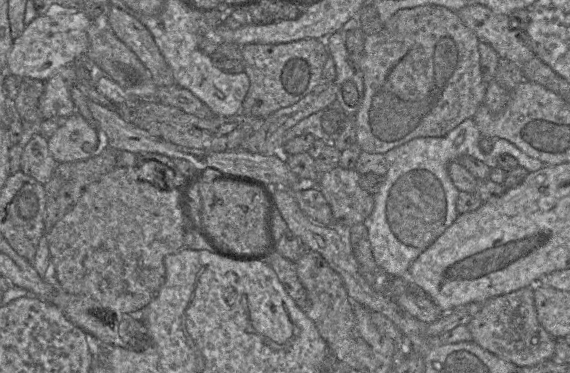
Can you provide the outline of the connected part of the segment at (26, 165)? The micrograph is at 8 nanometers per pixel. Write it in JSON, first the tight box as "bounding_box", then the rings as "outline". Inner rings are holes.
{"bounding_box":[21,133,57,185],"outline":[[[41,133],[34,135],[25,145],[21,160],[21,170],[36,179],[42,185],[46,184],[57,166],[48,148],[48,137]]]}

